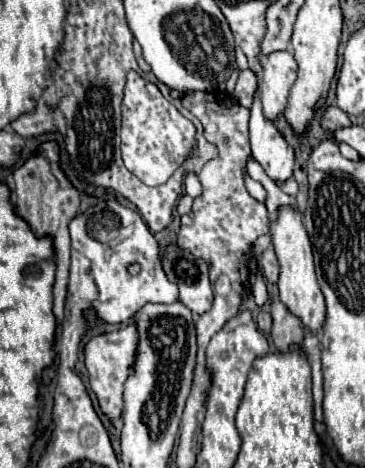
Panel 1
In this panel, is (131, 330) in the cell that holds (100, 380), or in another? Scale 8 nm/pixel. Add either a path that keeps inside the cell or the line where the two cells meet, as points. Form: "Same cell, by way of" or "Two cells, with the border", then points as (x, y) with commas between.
Same cell, by way of (106, 372)

